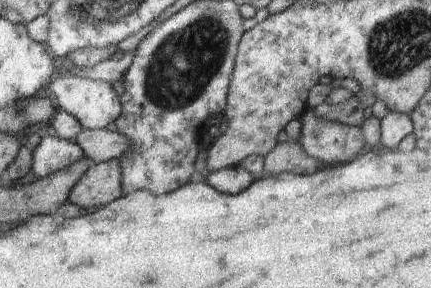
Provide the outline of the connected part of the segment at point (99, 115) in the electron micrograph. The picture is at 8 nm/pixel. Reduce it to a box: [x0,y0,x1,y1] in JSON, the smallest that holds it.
[49,76,123,130]

